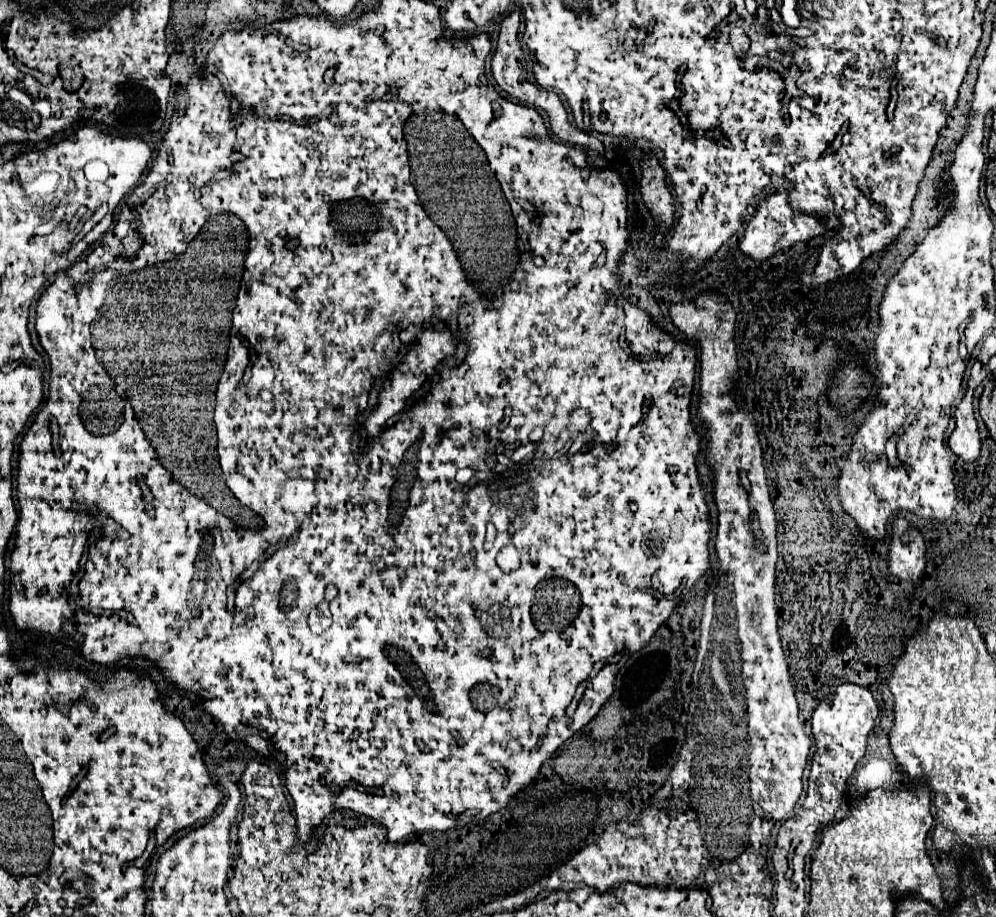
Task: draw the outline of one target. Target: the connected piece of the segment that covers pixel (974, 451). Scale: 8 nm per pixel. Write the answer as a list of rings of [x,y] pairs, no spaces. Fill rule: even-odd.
[[[968,391],[960,405],[956,407],[956,429],[952,431],[948,445],[950,449],[962,459],[962,461],[976,461],[980,457],[980,437],[978,437],[978,425],[974,417],[974,407],[972,407],[972,393]]]

